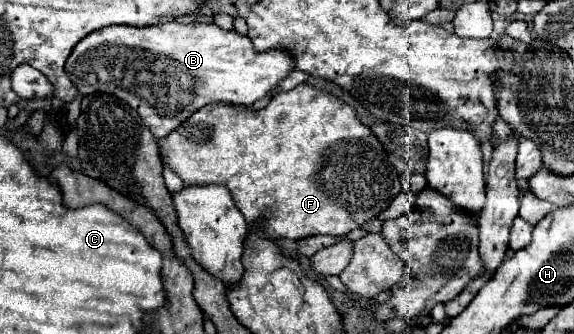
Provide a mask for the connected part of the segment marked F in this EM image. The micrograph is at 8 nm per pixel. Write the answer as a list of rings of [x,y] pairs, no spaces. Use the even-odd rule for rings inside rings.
[[[310,85],[276,93],[260,111],[226,103],[206,105],[190,115],[182,127],[166,135],[166,139],[160,139],[158,147],[160,157],[164,157],[166,165],[184,181],[184,187],[226,185],[250,229],[272,241],[298,241],[318,233],[334,237],[346,235],[374,219],[402,191],[398,171],[386,161],[380,141],[356,117],[354,109]],[[258,219],[264,219],[266,225],[258,227]]]

